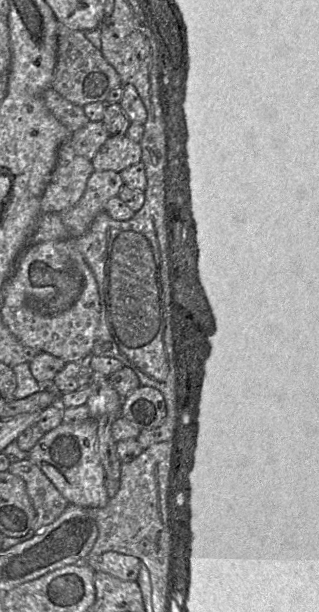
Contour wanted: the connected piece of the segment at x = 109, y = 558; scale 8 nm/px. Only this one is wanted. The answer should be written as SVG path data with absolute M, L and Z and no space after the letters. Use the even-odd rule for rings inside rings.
M107 551L87 560L86 564L95 572L103 572L123 581L136 581L141 561L131 555Z

